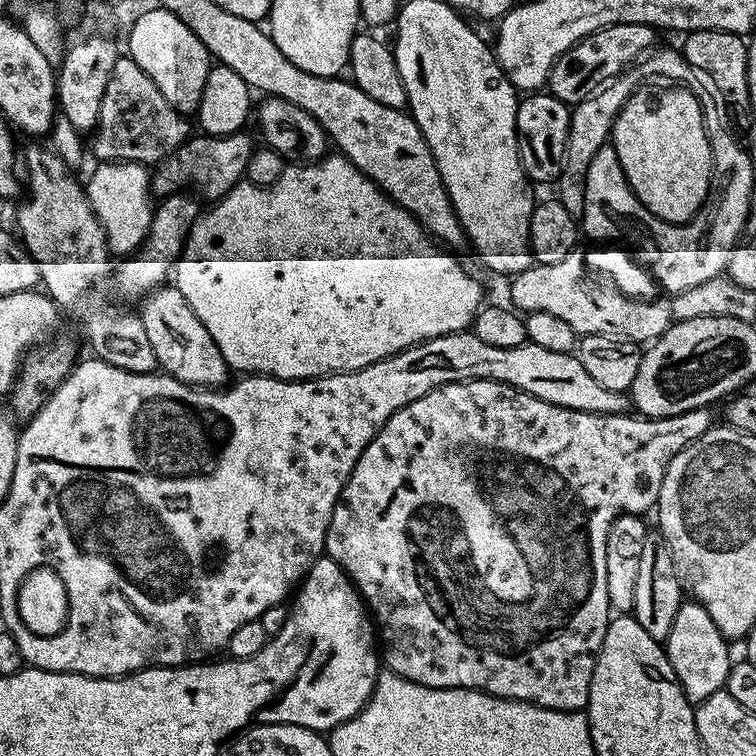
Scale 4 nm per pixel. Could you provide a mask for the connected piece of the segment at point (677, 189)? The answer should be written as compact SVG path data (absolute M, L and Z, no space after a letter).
M641 86L633 92L616 115L610 143L618 154L618 162L622 162L622 170L636 197L658 218L671 224L687 224L703 209L704 201L710 196L714 183L712 143L704 127L700 99L690 90L679 86L660 87L664 88Z

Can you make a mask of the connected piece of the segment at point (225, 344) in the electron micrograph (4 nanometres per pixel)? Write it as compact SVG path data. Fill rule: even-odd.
M325 155L315 162L293 163L285 167L281 176L268 187L249 182L235 184L221 200L209 207L212 208L209 212L207 209L196 219L184 242L184 252L175 261L174 287L184 295L186 302L190 302L194 314L198 314L206 330L210 330L210 338L214 338L229 369L236 371L237 368L240 374L277 376L279 380L306 380L334 372L362 370L423 340L465 331L485 303L479 282L470 273L464 272L463 266L451 256L453 253L441 247L419 220L376 187L371 178L360 172L347 157L332 155Z

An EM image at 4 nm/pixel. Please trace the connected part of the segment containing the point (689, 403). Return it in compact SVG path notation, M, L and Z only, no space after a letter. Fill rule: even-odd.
M678 326L668 329L651 341L652 348L640 357L638 374L634 378L630 389L630 400L635 411L641 416L655 418L657 416L673 416L689 412L695 408L707 408L723 401L722 395L722 362L720 362L720 350L718 350L718 338L709 336L705 329L688 330L686 326Z

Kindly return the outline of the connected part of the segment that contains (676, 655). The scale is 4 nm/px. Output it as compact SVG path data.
M688 598L681 603L678 614L668 631L666 651L677 682L682 686L686 698L699 702L710 698L710 694L721 691L727 685L728 672L733 666L734 656L728 653L729 641L714 624L710 616L695 600Z

